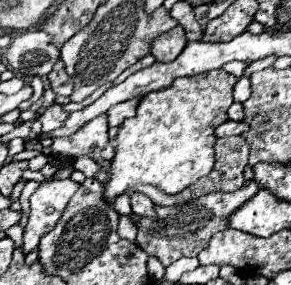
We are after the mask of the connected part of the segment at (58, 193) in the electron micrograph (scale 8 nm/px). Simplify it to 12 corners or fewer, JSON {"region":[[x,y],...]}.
{"region":[[42,182],[30,196],[24,254],[58,224],[80,184]]}

